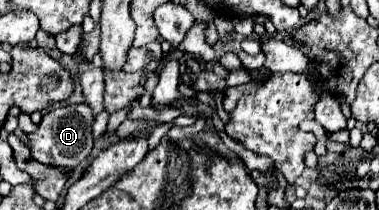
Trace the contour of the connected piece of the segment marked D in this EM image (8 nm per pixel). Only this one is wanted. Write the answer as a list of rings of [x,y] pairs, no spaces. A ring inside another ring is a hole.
[[[86,103],[78,105],[66,105],[52,109],[46,113],[34,133],[28,133],[28,147],[32,151],[32,157],[44,165],[54,165],[54,167],[78,167],[92,151],[94,141],[92,141],[92,111],[88,109]]]

